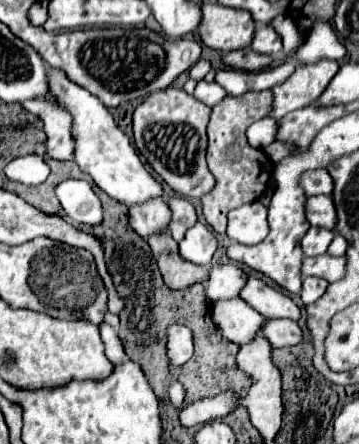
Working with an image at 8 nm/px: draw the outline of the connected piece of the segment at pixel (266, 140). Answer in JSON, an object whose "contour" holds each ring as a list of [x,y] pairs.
{"contour":[[[262,118],[248,128],[248,142],[252,148],[264,150],[268,144],[274,142],[274,134],[276,134],[276,120]]]}

